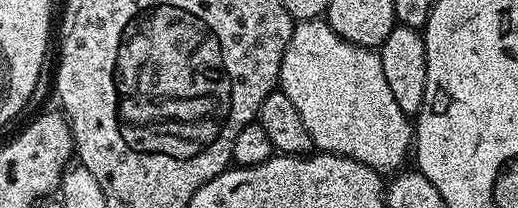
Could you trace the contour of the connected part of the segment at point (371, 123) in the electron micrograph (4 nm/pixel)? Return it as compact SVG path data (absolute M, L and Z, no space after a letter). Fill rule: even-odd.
M316 19L296 24L281 59L278 88L289 95L293 107L297 107L316 150L357 159L357 163L373 167L380 175L394 174L406 157L408 160L413 145L413 125L399 112L393 91L389 91L389 82L385 79L378 52L364 45L351 45L341 40L326 20Z

